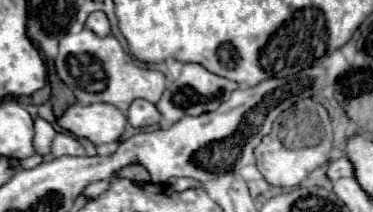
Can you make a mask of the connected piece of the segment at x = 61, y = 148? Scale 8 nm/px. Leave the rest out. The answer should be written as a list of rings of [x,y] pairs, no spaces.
[[[57,134],[51,142],[51,154],[55,158],[61,156],[85,156],[85,148],[79,144],[77,138],[69,134]]]

